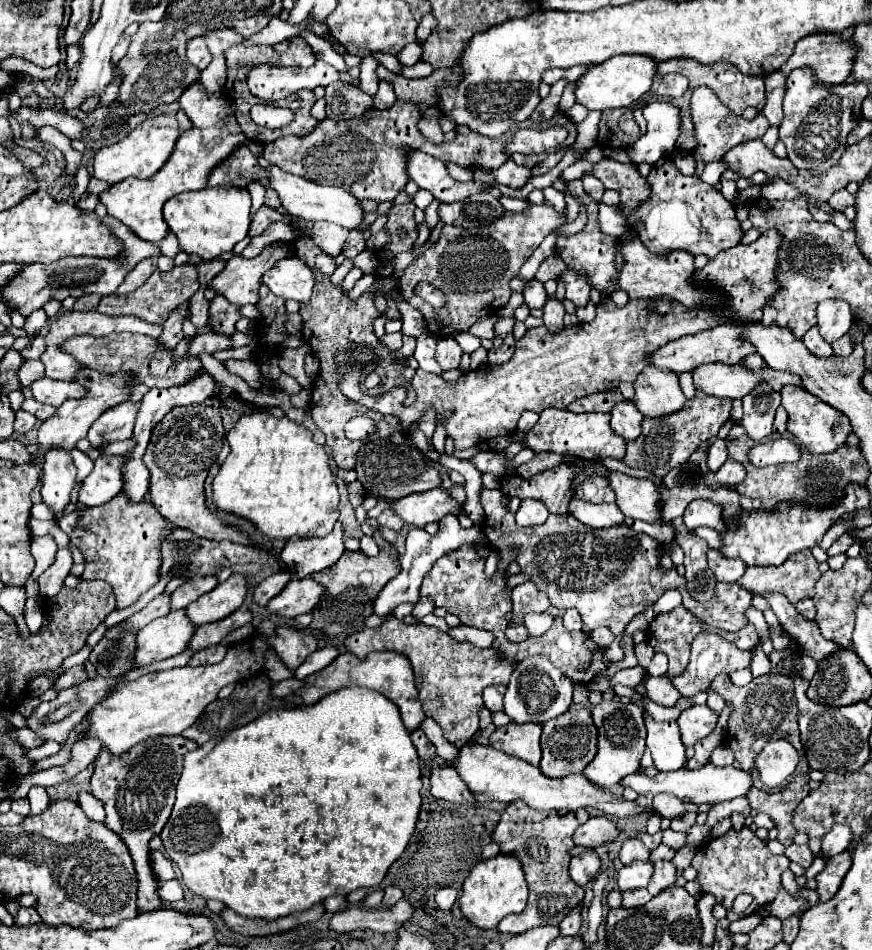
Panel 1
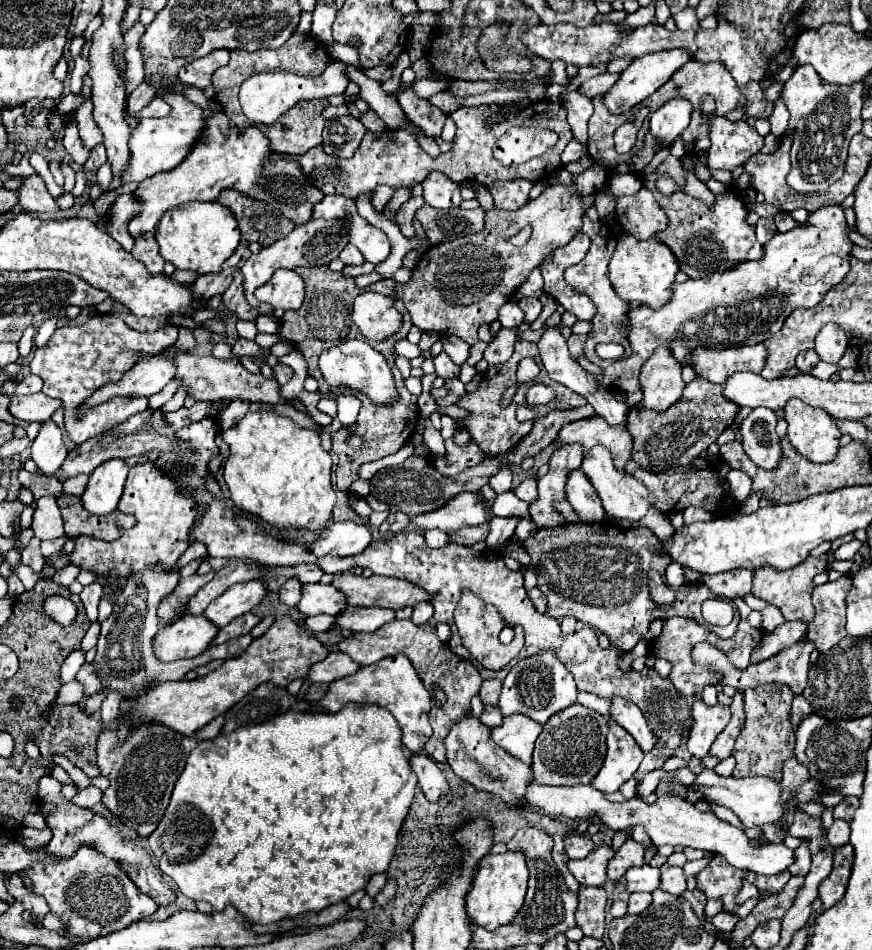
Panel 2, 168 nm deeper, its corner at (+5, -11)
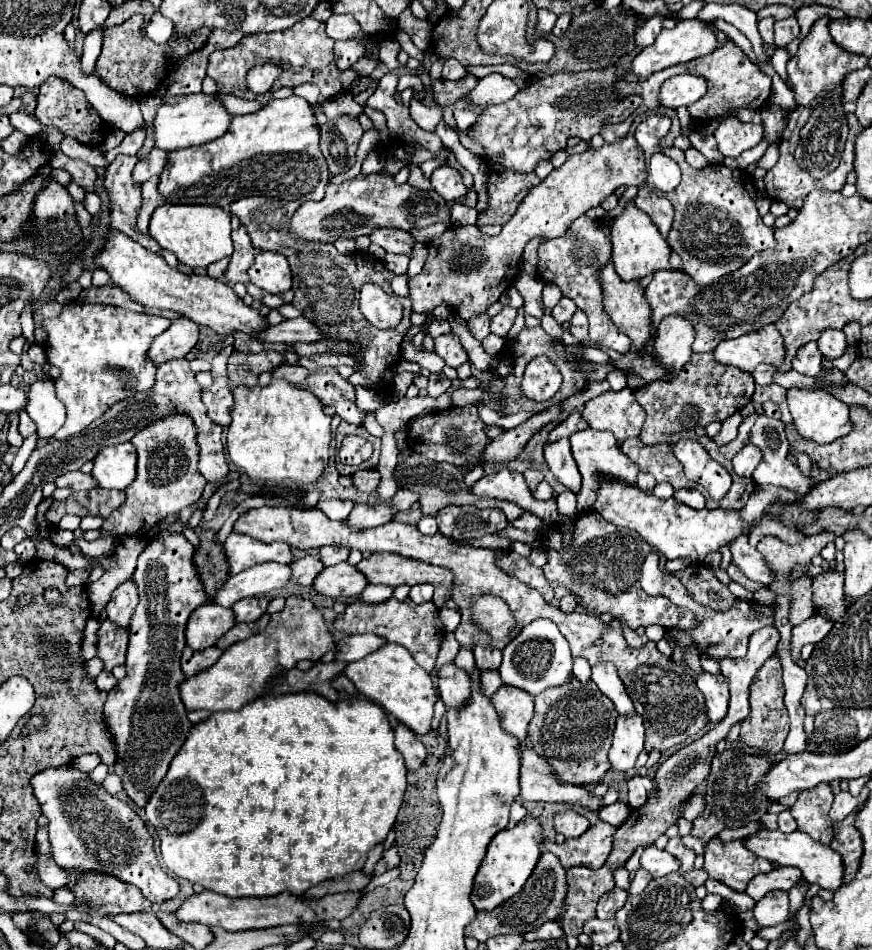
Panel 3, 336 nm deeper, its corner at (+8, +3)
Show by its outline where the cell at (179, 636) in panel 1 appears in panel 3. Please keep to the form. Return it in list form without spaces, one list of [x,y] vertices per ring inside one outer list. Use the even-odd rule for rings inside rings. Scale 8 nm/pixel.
[[[203,603],[197,607],[185,627],[185,639],[191,649],[213,647],[215,641],[235,625],[233,611],[215,603]]]

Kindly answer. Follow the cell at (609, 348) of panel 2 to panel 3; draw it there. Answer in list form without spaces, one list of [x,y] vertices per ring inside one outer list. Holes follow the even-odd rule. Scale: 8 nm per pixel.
[[[581,215],[571,227],[569,233],[557,239],[543,241],[539,245],[539,265],[537,265],[537,275],[545,283],[555,283],[563,297],[569,297],[575,301],[579,309],[587,313],[589,322],[589,337],[595,345],[599,347],[609,347],[617,353],[625,353],[631,347],[631,341],[613,325],[611,319],[607,319],[603,311],[602,289],[599,287],[599,281],[595,277],[597,269],[605,263],[609,263],[611,257],[611,241],[601,233],[597,221],[589,219],[587,215]]]

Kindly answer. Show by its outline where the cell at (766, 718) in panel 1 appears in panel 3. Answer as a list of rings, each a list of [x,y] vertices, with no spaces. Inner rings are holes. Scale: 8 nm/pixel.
[[[771,657],[769,661],[765,661],[765,665],[757,671],[753,683],[751,683],[751,713],[749,717],[741,723],[741,733],[739,733],[739,741],[749,745],[751,749],[757,749],[763,755],[777,755],[783,747],[783,741],[789,733],[789,717],[787,717],[787,709],[783,705],[783,697],[785,697],[785,689],[783,689],[783,679],[781,679],[781,661]]]

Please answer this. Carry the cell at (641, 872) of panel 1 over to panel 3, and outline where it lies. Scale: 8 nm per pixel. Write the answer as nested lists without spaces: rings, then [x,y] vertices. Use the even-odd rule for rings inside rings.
[[[651,845],[641,855],[641,869],[649,871],[653,877],[663,877],[667,873],[677,871],[679,865],[677,859],[673,859],[673,855],[669,855],[667,851],[659,851],[655,845]]]

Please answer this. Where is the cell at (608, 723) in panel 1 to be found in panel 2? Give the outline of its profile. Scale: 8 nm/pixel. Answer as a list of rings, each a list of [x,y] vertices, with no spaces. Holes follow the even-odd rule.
[[[610,721],[608,753],[600,773],[592,781],[592,787],[596,787],[602,793],[618,791],[620,785],[636,773],[642,759],[644,759],[644,751],[640,751],[632,735],[614,721]]]

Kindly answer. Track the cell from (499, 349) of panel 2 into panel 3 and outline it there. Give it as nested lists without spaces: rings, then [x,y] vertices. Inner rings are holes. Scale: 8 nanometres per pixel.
[[[503,307],[493,319],[491,319],[491,333],[495,333],[497,337],[507,337],[507,333],[511,331],[513,323],[515,323],[517,311],[513,307]]]

